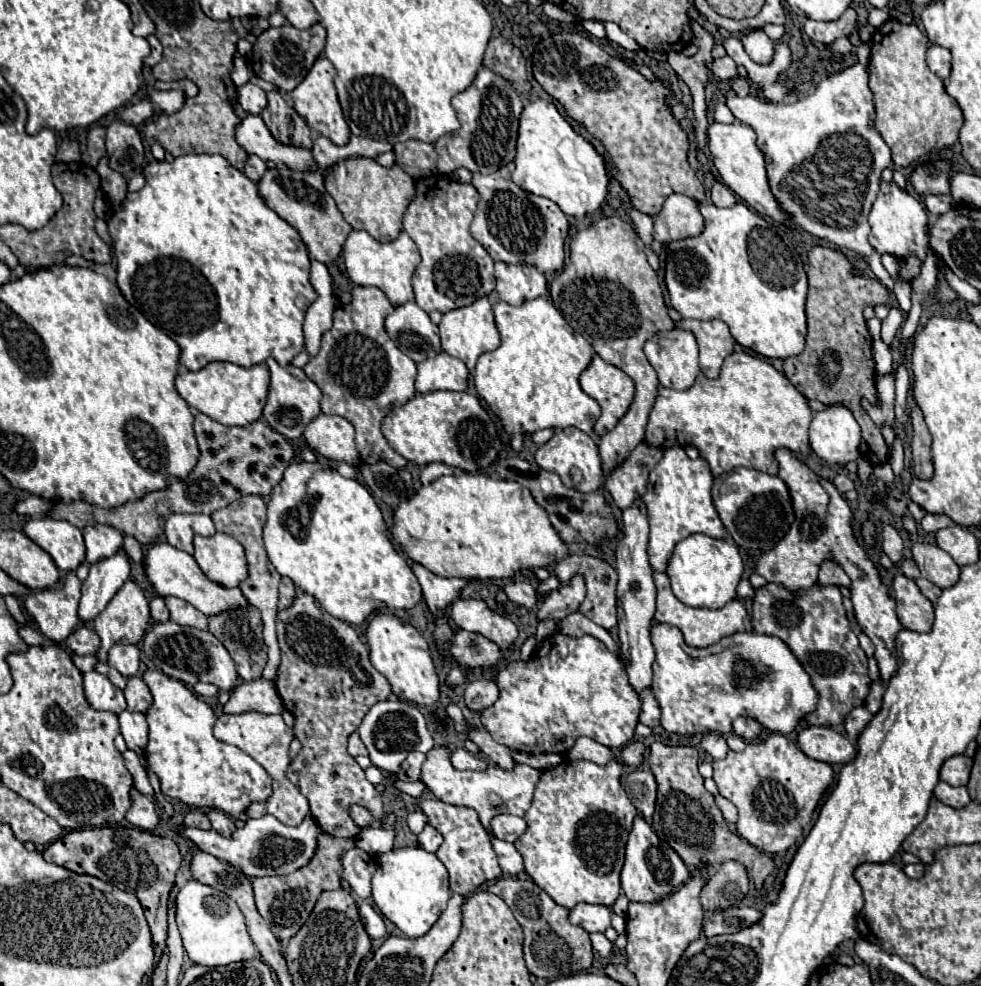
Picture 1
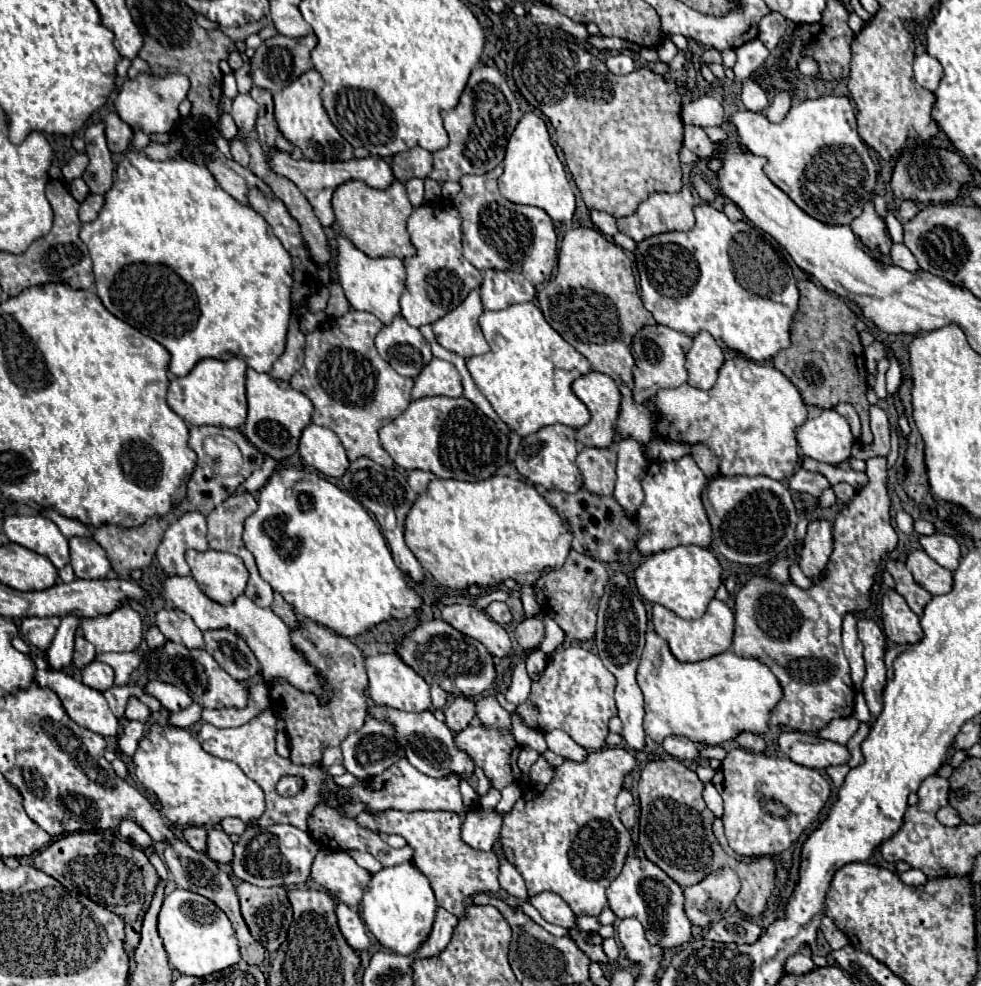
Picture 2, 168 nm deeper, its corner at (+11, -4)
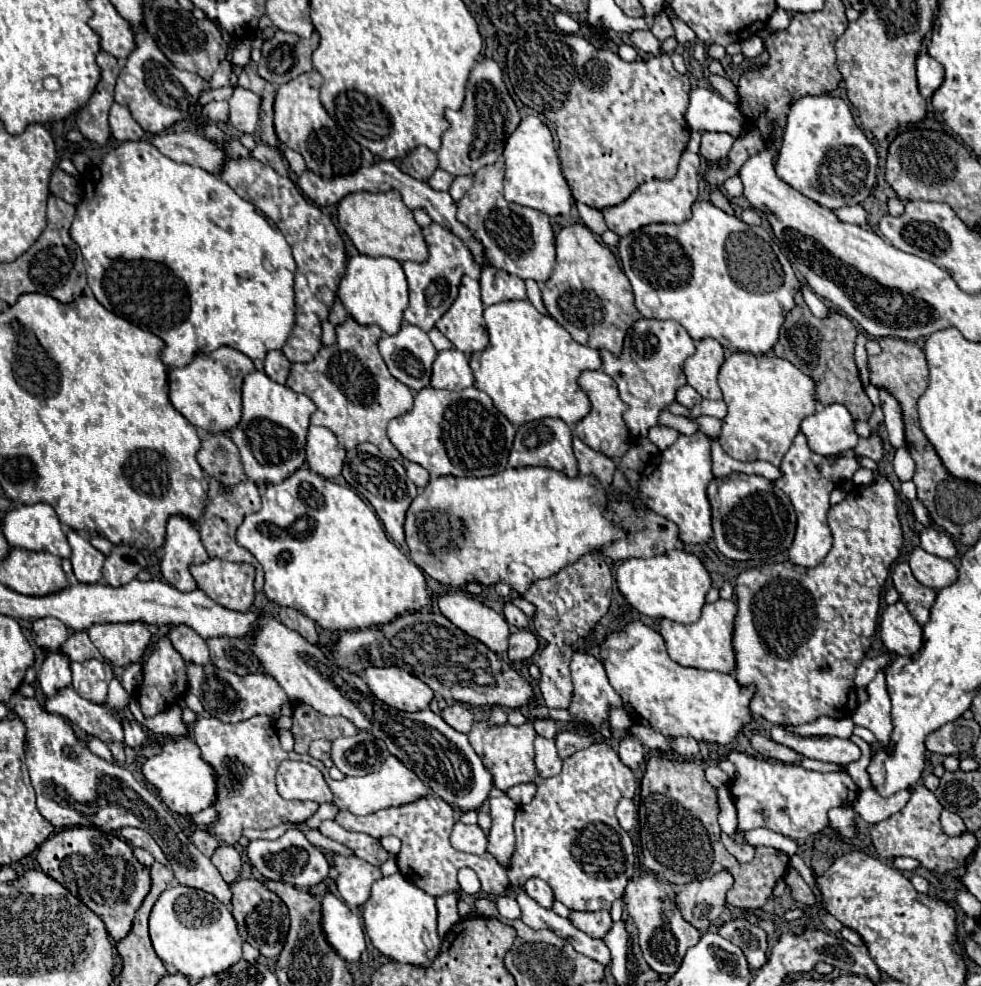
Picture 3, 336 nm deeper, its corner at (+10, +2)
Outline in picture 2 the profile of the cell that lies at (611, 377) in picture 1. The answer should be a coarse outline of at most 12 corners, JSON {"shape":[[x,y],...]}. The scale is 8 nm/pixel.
{"shape":[[590,371],[572,383],[592,419],[584,447],[610,447],[620,411],[612,377]]}

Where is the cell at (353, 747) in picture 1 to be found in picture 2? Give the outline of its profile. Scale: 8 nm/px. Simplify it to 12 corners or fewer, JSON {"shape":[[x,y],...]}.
{"shape":[[328,747],[322,753],[322,765],[342,763],[340,747]]}

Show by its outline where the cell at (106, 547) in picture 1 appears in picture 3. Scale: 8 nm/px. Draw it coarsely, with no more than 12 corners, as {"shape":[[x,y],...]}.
{"shape":[[77,531],[67,533],[79,583],[101,583],[105,557]]}

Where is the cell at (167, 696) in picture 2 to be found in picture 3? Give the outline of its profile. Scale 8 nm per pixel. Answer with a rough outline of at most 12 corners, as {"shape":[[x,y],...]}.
{"shape":[[141,665],[125,667],[121,685],[133,693],[141,683]]}

